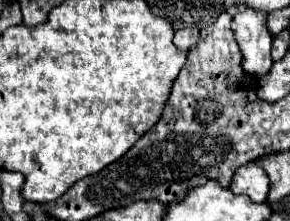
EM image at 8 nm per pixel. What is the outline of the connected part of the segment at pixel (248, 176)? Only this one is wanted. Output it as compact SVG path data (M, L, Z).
M255 163L251 165L243 165L241 169L237 169L233 183L229 187L233 193L243 193L247 197L251 197L253 201L267 201L267 193L269 193L269 177L267 173L257 167Z

